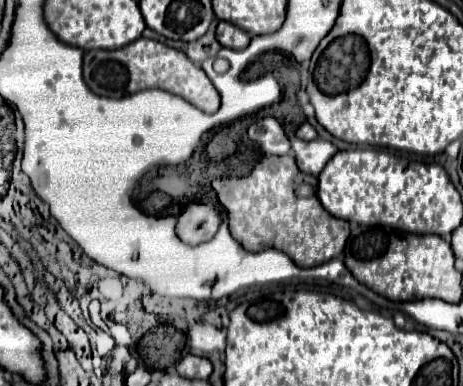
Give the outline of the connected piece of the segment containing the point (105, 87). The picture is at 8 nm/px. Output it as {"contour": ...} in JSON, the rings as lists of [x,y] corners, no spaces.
{"contour":[[[139,38],[119,50],[89,50],[83,58],[83,80],[87,86],[99,94],[109,98],[129,96],[147,88],[161,88],[171,94],[185,98],[189,104],[197,106],[203,112],[215,112],[219,108],[219,92],[207,78],[201,66],[193,64],[183,52],[161,44],[157,40]]]}

